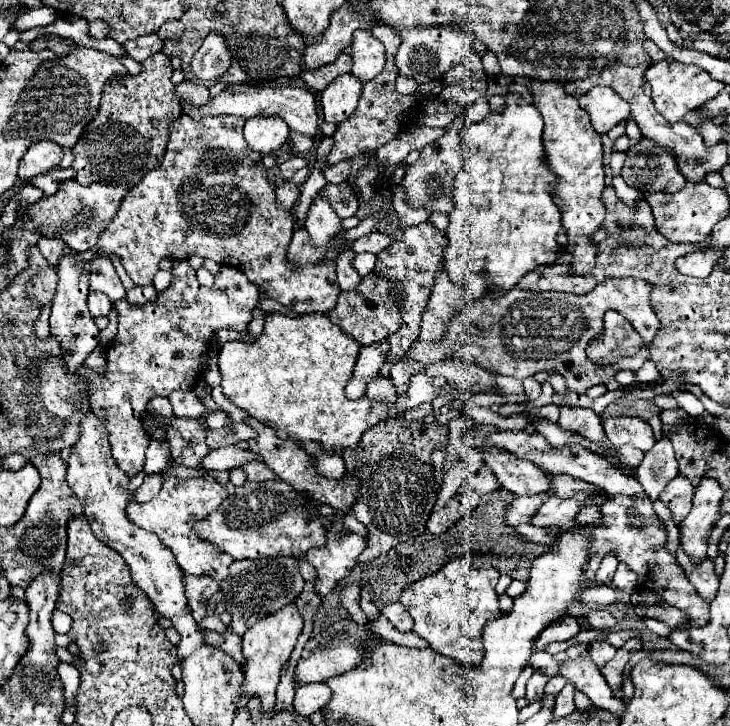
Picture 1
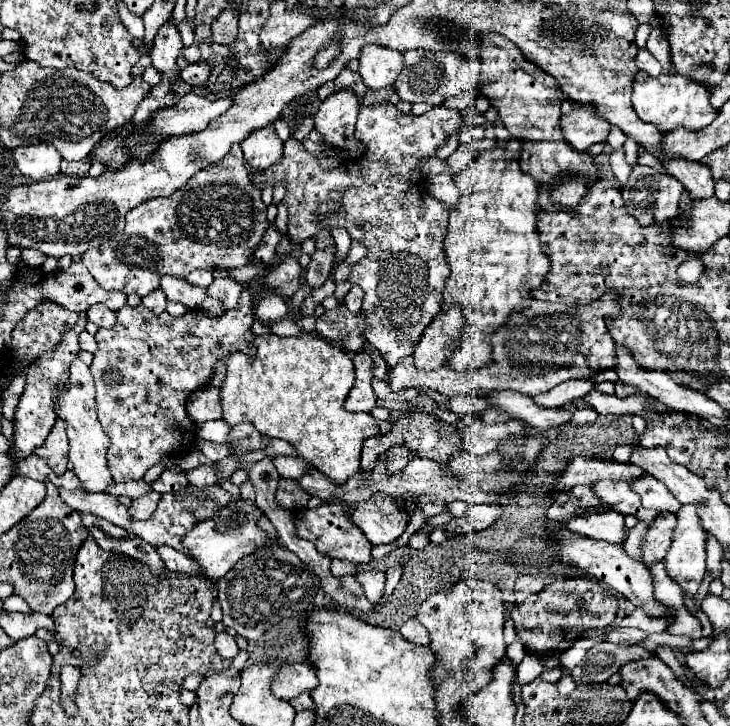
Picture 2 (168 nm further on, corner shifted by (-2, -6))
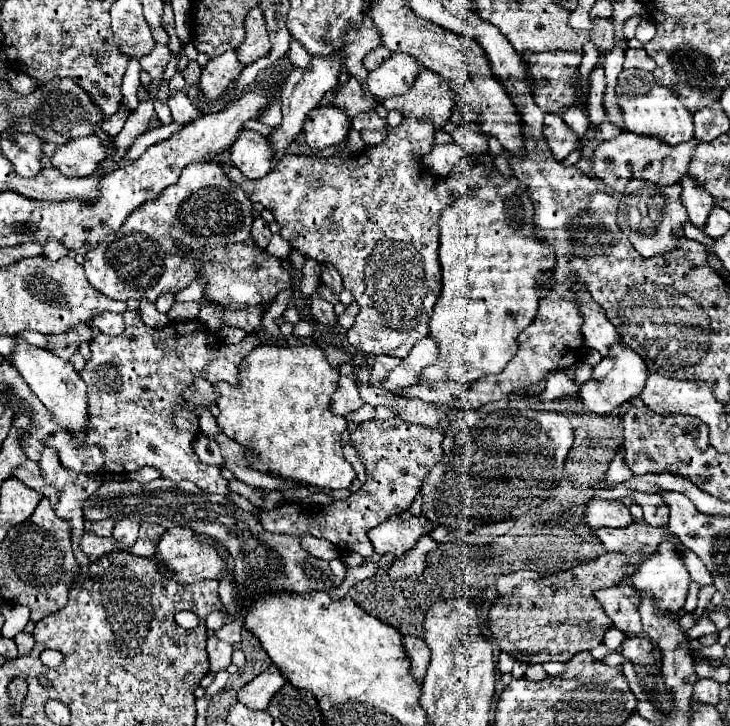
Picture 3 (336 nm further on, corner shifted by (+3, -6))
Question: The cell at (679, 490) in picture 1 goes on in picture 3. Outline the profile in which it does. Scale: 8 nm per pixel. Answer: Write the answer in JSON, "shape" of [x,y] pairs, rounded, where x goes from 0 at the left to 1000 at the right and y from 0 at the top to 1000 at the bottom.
{"shape":[[[829,760],[790,782],[714,802],[703,815],[684,821],[667,846],[667,862],[684,895],[716,915],[744,915],[758,909],[777,912],[796,895],[818,893],[826,884],[826,873],[840,865],[840,857],[812,815],[845,804],[853,793],[867,793],[873,780],[856,777],[859,769],[862,766],[851,760]]]}

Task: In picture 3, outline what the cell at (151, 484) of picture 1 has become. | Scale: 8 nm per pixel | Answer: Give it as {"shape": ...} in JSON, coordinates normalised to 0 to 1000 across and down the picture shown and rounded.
{"shape":[[[177,713],[160,719],[155,727],[155,744],[160,744],[163,758],[177,760],[182,747],[188,744],[188,733],[190,733],[190,719],[182,719]]]}

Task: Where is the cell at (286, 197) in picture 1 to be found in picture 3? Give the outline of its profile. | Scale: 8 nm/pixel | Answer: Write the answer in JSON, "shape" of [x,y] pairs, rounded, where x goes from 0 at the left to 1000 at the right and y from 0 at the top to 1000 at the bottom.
{"shape":[[[358,298],[349,300],[349,306],[344,311],[344,325],[347,325],[347,331],[349,331],[349,336],[355,342],[366,342],[368,328],[371,328],[371,320],[368,320],[368,309]]]}

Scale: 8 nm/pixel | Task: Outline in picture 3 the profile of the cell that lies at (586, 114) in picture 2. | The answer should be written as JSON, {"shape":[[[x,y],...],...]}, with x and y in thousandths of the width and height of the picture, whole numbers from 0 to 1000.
{"shape":[[[747,157],[744,190],[749,193],[749,201],[763,220],[774,220],[777,212],[785,209],[793,198],[790,185],[771,168],[766,157]]]}

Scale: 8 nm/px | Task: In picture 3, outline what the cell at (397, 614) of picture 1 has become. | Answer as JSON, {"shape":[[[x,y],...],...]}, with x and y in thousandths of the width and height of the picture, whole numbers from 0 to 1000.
{"shape":[[[558,876],[555,879],[555,898],[558,898],[560,917],[563,917],[563,931],[571,939],[579,939],[582,923],[585,923],[585,915],[588,915],[588,901],[590,901],[585,887],[577,879]]]}

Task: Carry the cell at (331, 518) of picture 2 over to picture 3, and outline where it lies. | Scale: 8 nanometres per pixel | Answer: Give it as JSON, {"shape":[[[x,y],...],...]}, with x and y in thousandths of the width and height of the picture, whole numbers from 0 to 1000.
{"shape":[[[533,576],[533,579],[505,579],[495,581],[489,592],[481,598],[478,612],[486,614],[489,625],[495,628],[500,647],[503,647],[503,664],[484,678],[473,689],[462,689],[456,694],[401,694],[390,691],[374,702],[358,705],[358,725],[368,733],[379,736],[426,736],[432,741],[453,744],[453,749],[464,752],[467,758],[492,760],[497,769],[505,769],[511,763],[508,744],[503,741],[503,733],[522,719],[533,716],[536,711],[547,711],[549,705],[560,702],[568,683],[577,675],[577,667],[585,656],[585,650],[593,645],[599,634],[607,631],[607,603],[610,595],[604,590],[585,590],[577,584],[552,581],[549,576]]]}

